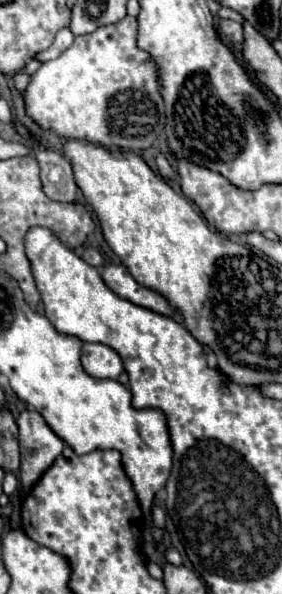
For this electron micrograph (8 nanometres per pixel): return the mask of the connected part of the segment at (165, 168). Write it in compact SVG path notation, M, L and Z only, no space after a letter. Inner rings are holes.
M160 154L156 158L156 166L157 166L158 172L160 173L160 175L164 179L169 178L169 180L172 180L172 176L173 176L173 179L174 179L175 172L172 169L171 165L169 164L169 161L167 160L167 158L163 154Z

